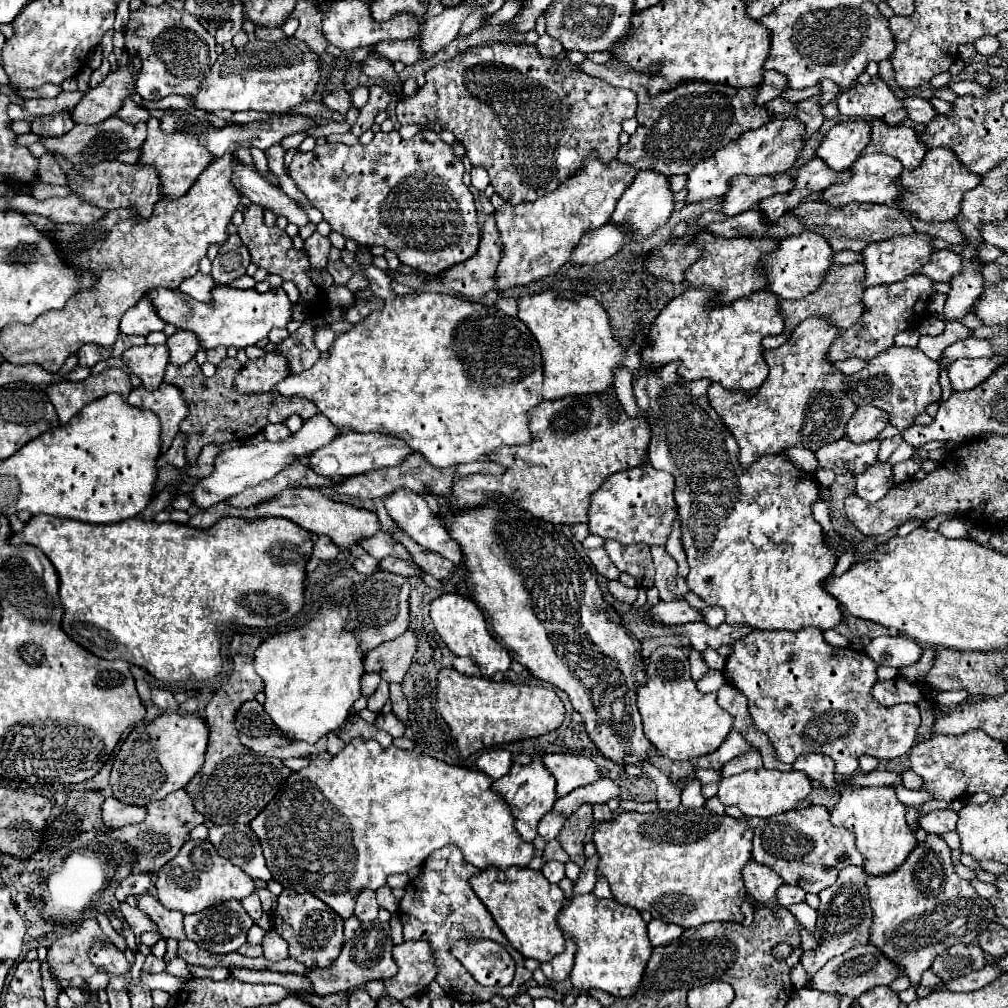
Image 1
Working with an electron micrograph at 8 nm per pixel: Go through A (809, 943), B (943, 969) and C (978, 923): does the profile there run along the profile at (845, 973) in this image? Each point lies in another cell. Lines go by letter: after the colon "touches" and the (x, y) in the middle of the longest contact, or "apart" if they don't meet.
A: apart
B: apart
C: touches (888, 957)

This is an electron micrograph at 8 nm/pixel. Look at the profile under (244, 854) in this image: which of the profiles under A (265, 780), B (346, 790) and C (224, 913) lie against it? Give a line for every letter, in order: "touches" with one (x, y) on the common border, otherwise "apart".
A: touches (232, 823)
B: touches (261, 850)
C: apart

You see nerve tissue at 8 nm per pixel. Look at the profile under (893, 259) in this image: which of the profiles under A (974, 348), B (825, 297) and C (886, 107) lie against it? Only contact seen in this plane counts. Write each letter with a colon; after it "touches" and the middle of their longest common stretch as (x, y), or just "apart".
A: apart
B: touches (864, 274)
C: apart

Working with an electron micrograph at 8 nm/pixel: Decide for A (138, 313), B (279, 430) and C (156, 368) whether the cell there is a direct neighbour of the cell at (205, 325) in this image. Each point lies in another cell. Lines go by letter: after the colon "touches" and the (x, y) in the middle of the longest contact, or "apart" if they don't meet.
A: touches (156, 309)
B: apart
C: apart

